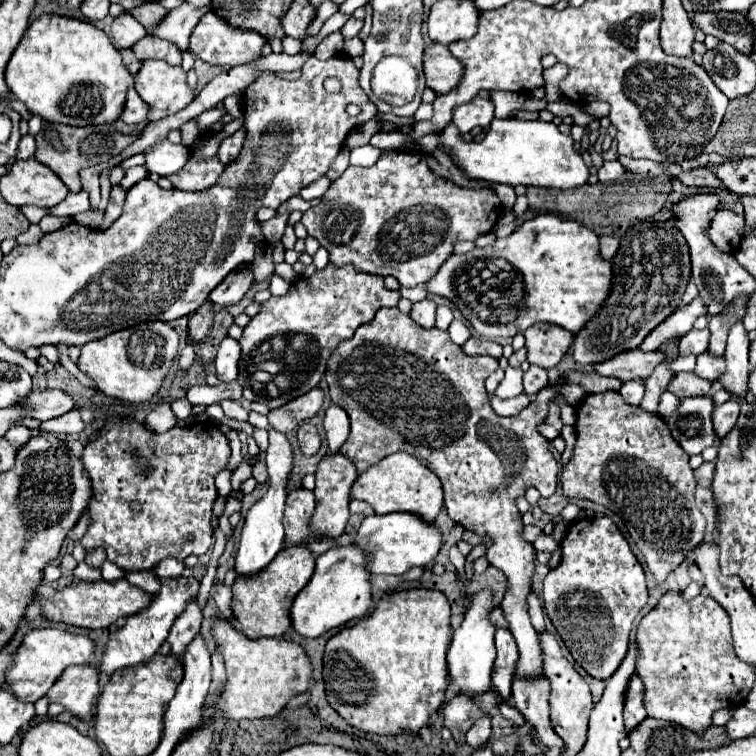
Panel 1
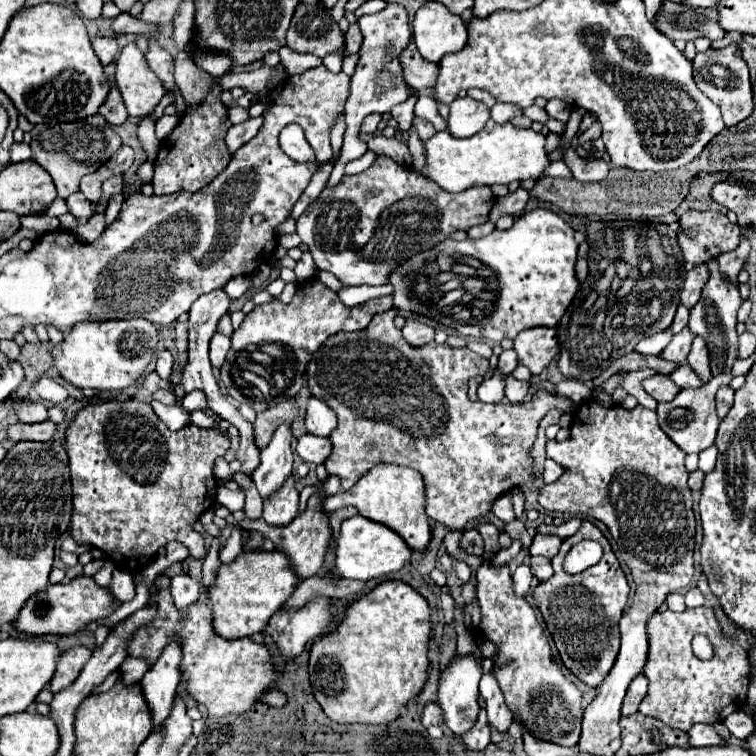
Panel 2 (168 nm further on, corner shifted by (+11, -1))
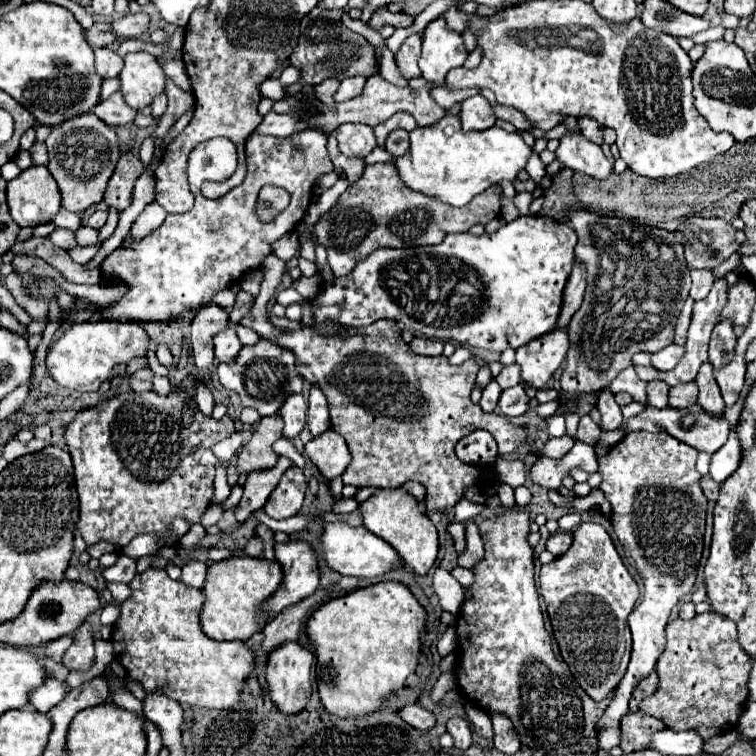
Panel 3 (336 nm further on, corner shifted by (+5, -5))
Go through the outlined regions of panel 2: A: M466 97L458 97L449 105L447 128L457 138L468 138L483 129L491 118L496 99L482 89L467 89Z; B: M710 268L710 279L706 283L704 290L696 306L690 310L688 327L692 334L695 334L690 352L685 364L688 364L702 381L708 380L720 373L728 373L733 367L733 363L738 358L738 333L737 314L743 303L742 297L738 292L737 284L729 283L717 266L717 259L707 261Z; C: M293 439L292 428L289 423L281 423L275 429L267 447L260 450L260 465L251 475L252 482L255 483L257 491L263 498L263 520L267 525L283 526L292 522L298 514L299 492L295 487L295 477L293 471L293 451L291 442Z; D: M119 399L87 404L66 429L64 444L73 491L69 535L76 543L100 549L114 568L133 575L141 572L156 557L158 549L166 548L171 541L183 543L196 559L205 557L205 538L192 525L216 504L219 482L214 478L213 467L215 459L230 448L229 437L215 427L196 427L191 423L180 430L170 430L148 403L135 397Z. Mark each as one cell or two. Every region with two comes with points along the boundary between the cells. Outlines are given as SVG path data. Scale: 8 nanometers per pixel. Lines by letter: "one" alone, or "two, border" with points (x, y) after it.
A: two, border (467, 96), (485, 103), (490, 108)
B: two, border (695, 336), (698, 335), (707, 347), (710, 374), (712, 376)
C: two, border (293, 475), (291, 474), (277, 490), (263, 500)
D: one

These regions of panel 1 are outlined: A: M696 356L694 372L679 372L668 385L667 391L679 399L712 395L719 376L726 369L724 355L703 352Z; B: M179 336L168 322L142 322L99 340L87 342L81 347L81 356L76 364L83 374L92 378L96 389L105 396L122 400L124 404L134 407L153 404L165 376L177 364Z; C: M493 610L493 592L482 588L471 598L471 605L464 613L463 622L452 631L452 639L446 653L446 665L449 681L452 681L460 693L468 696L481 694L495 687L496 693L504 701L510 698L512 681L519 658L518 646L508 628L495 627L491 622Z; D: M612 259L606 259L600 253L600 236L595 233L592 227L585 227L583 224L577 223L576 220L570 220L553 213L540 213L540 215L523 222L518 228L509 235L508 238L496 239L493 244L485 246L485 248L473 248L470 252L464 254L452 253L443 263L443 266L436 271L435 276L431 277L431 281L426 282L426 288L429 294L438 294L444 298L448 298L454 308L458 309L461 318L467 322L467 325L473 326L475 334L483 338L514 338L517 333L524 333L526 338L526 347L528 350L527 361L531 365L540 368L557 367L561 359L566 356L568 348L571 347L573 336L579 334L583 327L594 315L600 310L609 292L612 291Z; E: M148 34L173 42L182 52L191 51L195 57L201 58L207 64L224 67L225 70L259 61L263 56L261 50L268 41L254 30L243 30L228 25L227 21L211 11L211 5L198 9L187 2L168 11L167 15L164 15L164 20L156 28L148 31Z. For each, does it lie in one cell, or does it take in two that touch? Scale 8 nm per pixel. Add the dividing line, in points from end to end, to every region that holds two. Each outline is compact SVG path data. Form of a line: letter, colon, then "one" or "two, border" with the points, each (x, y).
A: two, border (693, 373), (704, 377), (715, 383)
B: one
C: two, border (497, 629), (493, 635), (495, 656), (491, 669), (492, 686)
D: two, border (524, 333), (531, 325), (538, 322), (547, 322), (558, 325), (573, 335)
E: two, border (210, 11), (207, 11), (198, 20), (190, 33), (188, 50)

